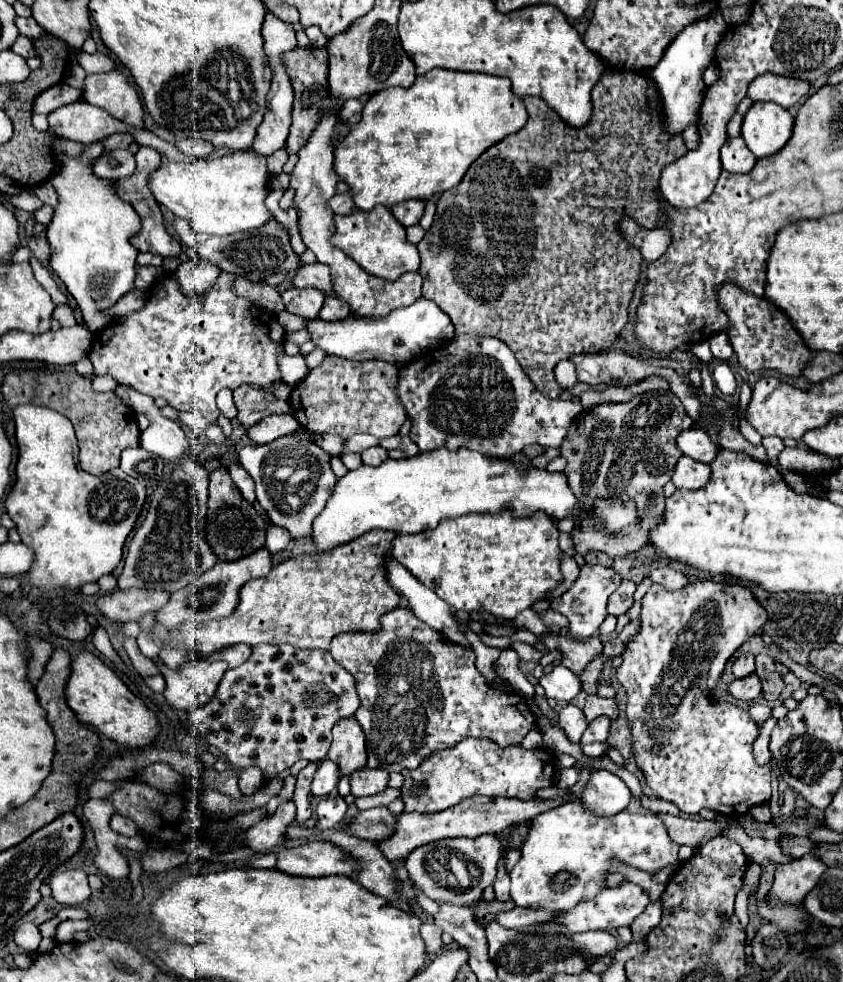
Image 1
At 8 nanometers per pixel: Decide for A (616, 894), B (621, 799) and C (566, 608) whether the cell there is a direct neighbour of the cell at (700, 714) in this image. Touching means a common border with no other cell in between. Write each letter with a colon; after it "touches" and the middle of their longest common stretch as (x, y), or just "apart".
A: apart
B: apart
C: apart

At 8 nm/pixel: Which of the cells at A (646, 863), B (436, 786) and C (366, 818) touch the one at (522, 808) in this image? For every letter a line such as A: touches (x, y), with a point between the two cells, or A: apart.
A: touches (550, 809)
B: touches (469, 797)
C: touches (392, 833)

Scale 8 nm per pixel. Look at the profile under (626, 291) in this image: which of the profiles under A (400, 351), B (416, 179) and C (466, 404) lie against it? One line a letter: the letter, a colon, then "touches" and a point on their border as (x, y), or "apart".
A: touches (442, 310)
B: touches (490, 147)
C: touches (520, 366)

